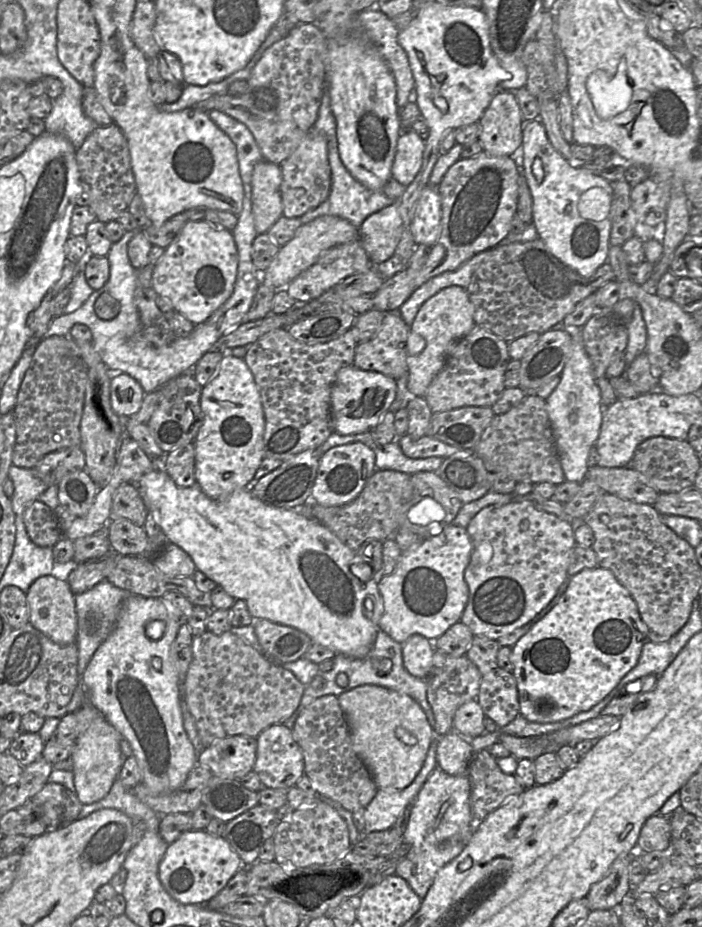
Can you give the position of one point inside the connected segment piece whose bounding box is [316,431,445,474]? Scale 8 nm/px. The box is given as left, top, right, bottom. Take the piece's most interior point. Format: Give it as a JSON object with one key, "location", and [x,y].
{"location":[388,456]}

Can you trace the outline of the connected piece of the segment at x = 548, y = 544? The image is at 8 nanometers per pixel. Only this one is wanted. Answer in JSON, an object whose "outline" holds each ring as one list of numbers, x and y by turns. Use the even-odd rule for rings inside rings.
{"outline":[[511,501,502,505,490,505,479,511,466,528,471,540,471,559,464,572,464,579,469,587,469,599,460,622,466,625,474,636,497,640,513,633,536,617,555,597,558,589,565,581,574,547,574,525,571,519,561,519,554,514,539,510,530,501]]}

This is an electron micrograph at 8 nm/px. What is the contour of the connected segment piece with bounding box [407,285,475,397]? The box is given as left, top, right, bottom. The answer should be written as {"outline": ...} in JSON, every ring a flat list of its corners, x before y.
{"outline":[[446,287,423,303,410,326,411,333,425,340,425,348,420,353,407,356,407,389,413,396,424,396,431,381,444,367,454,344,469,334,474,325,474,307,463,287]]}

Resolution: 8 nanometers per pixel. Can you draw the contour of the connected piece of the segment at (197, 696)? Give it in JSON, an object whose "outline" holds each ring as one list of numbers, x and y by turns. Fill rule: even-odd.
{"outline":[[206,631,193,638,192,648,193,658,184,683,186,702,205,747,218,739,234,735,257,739,265,729,283,724,297,710,304,692,303,684,290,671,268,662,238,636,229,631,221,635]]}

